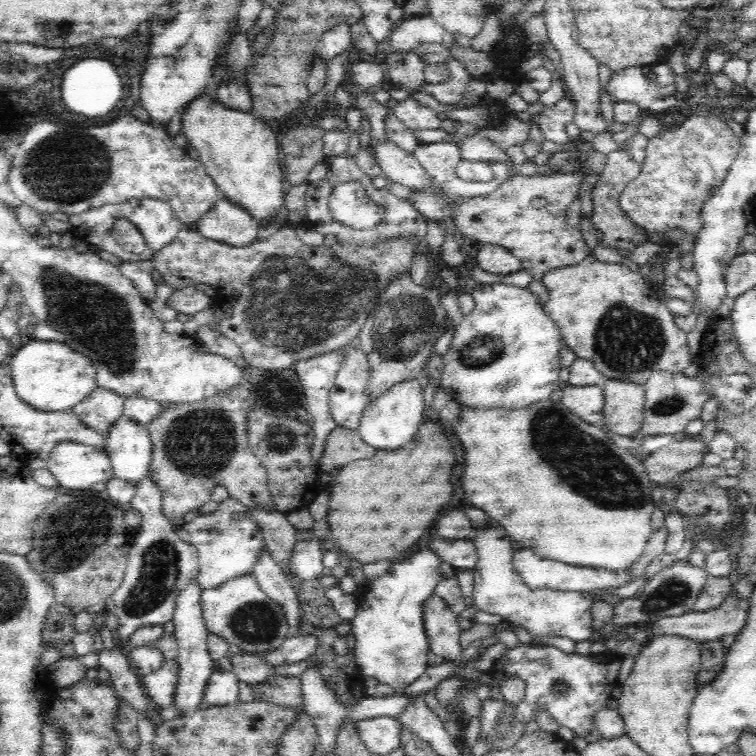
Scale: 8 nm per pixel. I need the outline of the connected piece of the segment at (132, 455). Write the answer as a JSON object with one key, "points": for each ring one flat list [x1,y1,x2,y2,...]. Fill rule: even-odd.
{"points":[[122,415,109,430,105,448,114,477,137,485,150,477,152,442,148,429]]}

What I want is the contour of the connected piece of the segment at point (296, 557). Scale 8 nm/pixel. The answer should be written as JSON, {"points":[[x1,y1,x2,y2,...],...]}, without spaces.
{"points":[[316,536,298,540,294,545,289,572,292,578,301,578,301,580,318,579,322,576,322,569,325,567,322,563,326,549,326,539]]}

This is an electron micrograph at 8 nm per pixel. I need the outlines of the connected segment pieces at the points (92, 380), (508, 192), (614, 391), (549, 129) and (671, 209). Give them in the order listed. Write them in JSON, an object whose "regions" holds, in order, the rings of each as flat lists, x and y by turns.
{"regions":[[[25,339,9,365,17,395,38,410,62,412,73,409,97,387,97,372,92,361,63,342]],[[576,168,566,174,552,174,539,170,530,178,515,175,511,180,507,179,494,194,488,198,472,198,462,200,455,206,457,238,461,241,470,238,472,242,484,242,499,244,508,249,516,258,521,260,521,268,527,270,532,280,540,282,551,270,580,264,591,249,586,245,580,231,573,230,566,224,568,207,579,198,580,184,584,179,583,172]],[[603,380,603,426,618,436,634,438,644,420,645,388,630,381]],[[568,95,559,100,552,108,545,107,535,120,534,127,540,129,544,140,554,142,558,146,568,146,570,139,564,131,568,122,573,122,575,102]],[[696,115,684,118,680,124,660,131,648,140,646,157,637,178,627,184,619,197,621,210,632,223,644,229,651,238,662,237,666,232,676,229,684,233,679,242,691,237,695,238,696,242,696,238,702,232,702,208,712,194,723,185,740,147,740,139,732,133,725,120]]]}

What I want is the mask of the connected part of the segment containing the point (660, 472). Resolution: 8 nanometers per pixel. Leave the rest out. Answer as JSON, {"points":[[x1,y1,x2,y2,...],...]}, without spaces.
{"points":[[698,437,689,438,682,442,672,442,669,446,648,454,641,463,648,481,656,487,666,487,675,476,698,466,704,454,706,447,703,440]]}

